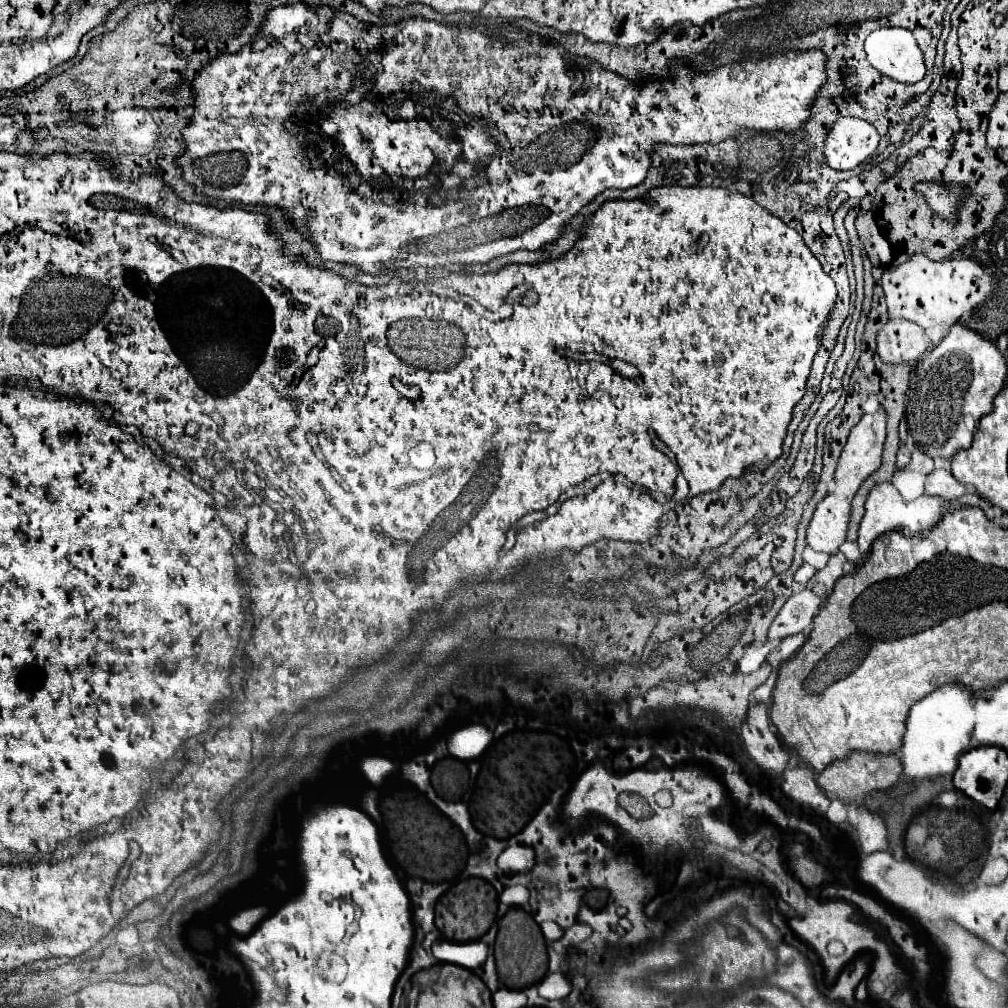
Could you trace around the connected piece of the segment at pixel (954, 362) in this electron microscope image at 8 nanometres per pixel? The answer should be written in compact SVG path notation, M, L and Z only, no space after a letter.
M955 323L949 335L923 361L917 361L911 373L905 419L917 447L933 459L949 459L957 451L969 449L979 419L991 413L995 395L1005 387L1005 371L1005 357L991 341Z

